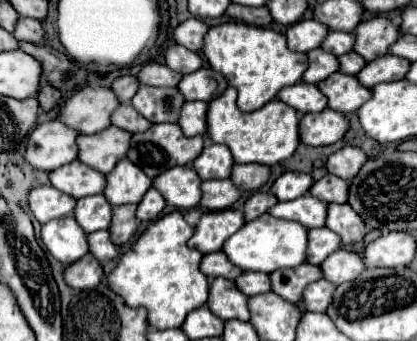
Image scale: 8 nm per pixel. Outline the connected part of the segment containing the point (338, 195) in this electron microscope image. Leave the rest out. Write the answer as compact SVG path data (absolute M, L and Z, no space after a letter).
M325 175L311 185L309 195L313 195L315 199L321 199L325 203L345 203L347 191L349 191L349 187L343 179L333 177L333 175Z

